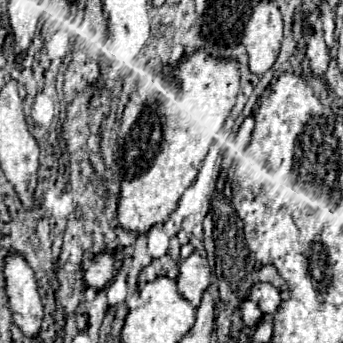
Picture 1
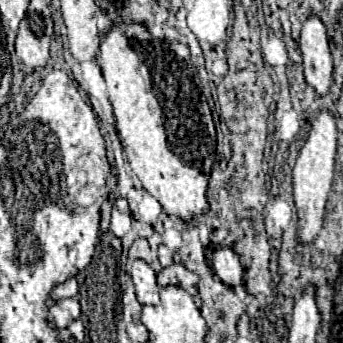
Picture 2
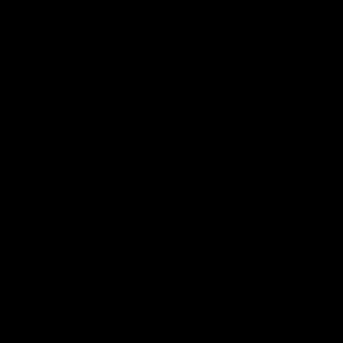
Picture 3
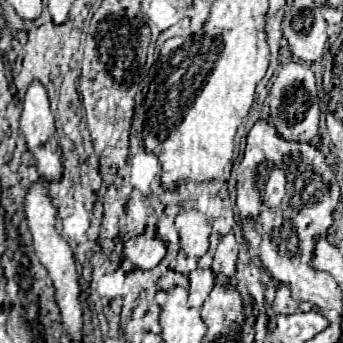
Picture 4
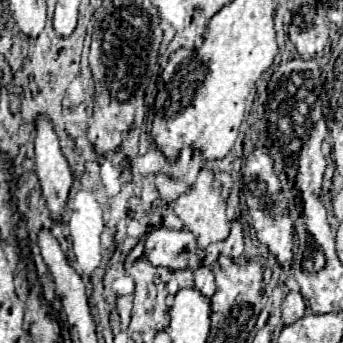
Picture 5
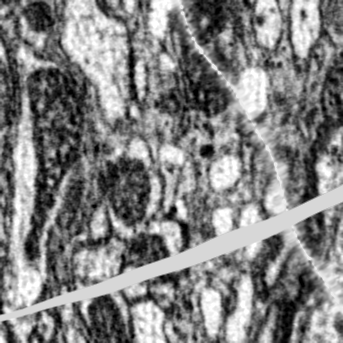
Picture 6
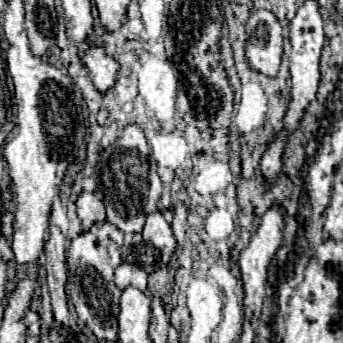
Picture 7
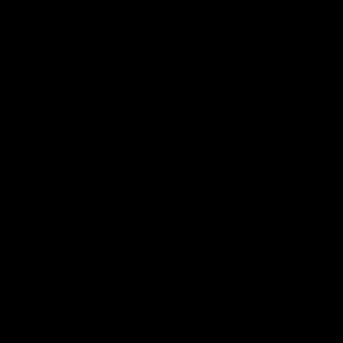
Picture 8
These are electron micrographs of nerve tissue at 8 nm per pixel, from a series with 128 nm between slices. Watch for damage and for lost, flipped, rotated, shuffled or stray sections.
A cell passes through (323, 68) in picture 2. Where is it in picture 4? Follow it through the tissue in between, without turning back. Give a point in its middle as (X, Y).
(37, 127)

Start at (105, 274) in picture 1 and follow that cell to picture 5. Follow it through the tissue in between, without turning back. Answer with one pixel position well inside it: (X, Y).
(176, 248)

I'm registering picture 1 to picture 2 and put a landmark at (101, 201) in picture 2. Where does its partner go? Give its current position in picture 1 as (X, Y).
(237, 198)

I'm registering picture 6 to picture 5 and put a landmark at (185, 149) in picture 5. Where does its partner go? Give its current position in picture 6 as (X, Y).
(156, 144)

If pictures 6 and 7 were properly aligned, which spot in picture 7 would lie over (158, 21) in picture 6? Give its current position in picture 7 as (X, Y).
(159, 24)

